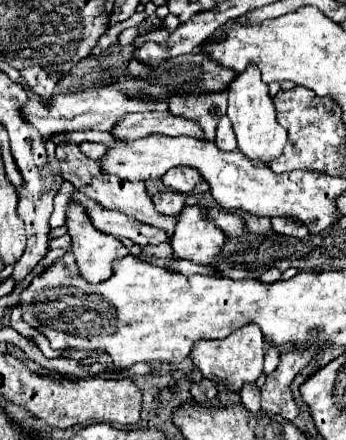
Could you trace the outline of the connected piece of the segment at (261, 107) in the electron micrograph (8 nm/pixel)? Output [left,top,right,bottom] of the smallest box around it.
[227,65,287,165]

